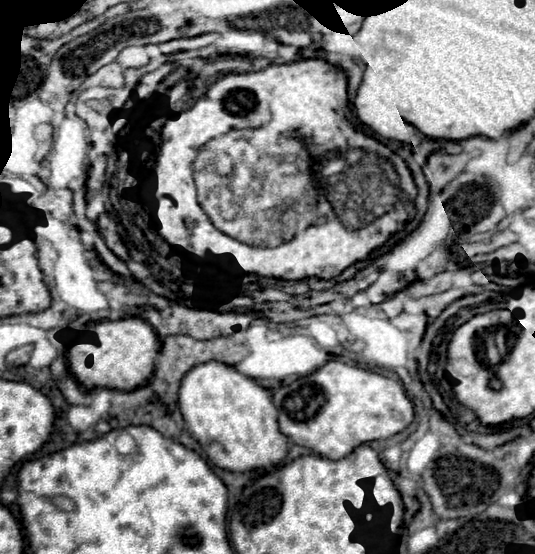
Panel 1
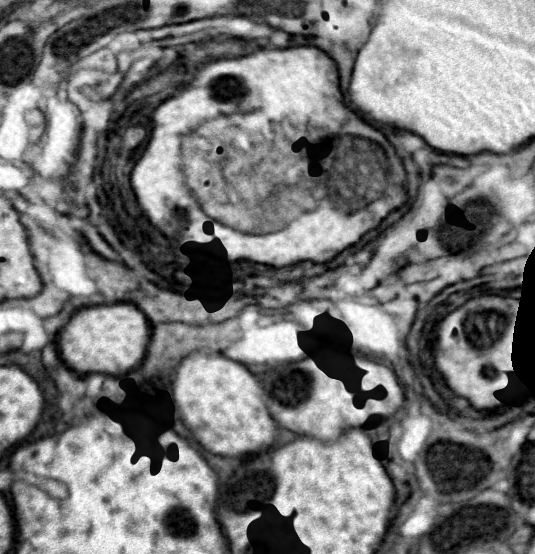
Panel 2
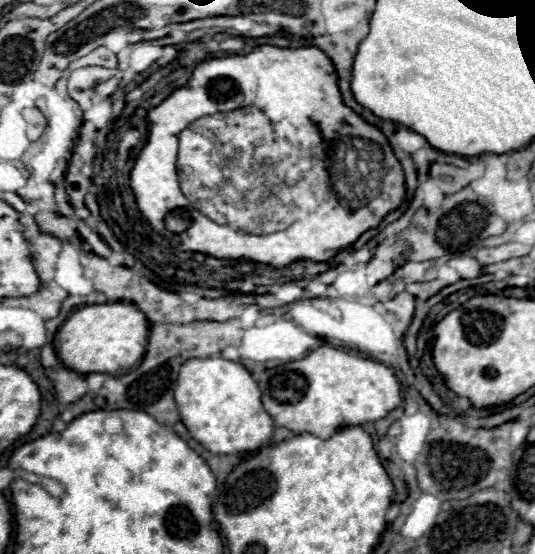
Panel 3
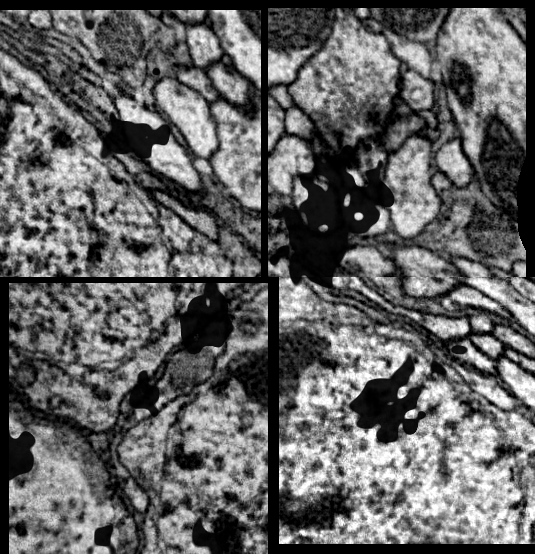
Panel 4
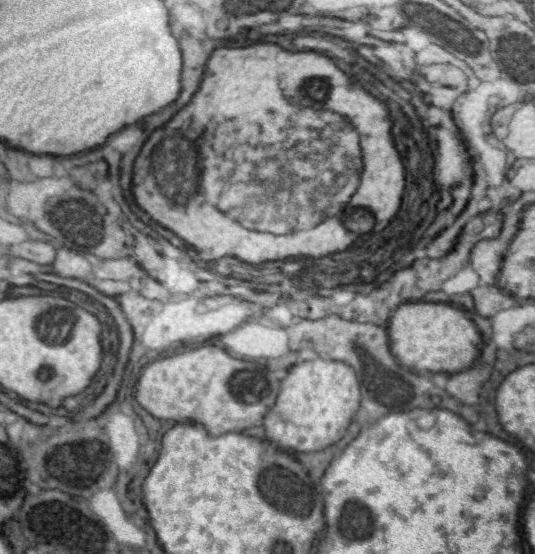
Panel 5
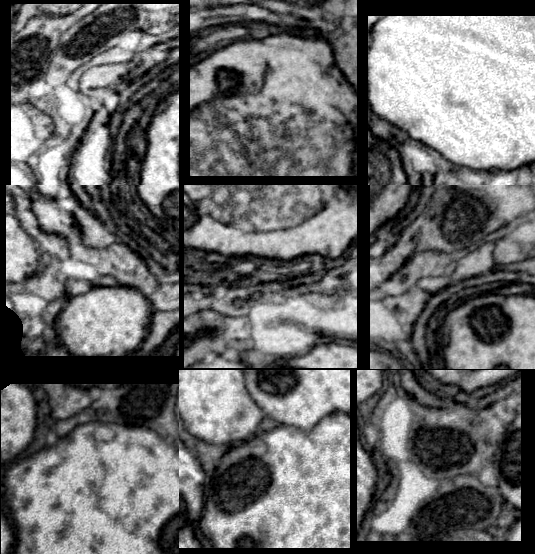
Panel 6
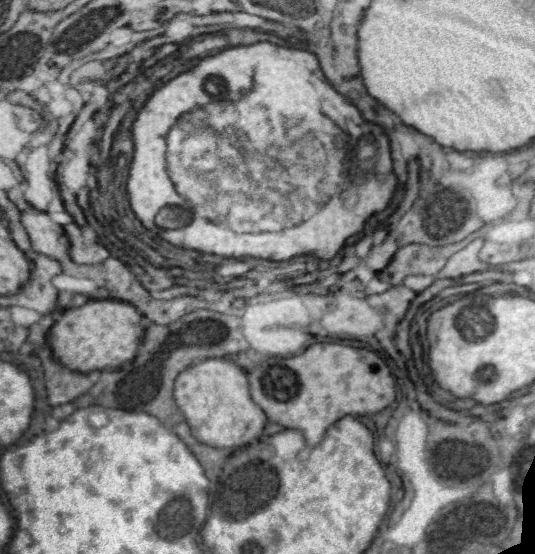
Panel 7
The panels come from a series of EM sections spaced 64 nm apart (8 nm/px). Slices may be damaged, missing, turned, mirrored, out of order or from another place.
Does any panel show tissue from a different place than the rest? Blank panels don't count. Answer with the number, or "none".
4

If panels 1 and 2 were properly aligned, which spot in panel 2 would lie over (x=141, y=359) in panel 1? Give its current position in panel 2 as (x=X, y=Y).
(x=133, y=345)

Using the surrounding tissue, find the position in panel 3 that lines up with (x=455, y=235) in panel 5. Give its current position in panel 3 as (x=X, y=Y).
(x=79, y=235)

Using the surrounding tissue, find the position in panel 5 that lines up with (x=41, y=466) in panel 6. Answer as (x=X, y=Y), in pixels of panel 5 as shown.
(x=494, y=452)

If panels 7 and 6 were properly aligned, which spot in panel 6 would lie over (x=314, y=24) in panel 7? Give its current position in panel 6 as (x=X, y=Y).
(x=326, y=15)

